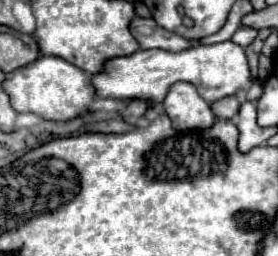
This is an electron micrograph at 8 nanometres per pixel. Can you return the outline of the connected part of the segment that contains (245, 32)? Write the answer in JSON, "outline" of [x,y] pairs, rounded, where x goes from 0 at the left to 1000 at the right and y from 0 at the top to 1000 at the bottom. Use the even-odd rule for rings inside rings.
{"outline":[[[863,102],[863,109],[849,117],[849,133],[835,141],[835,164],[849,164],[849,172],[856,172],[856,180],[871,180],[871,188],[885,188],[885,180],[921,148],[921,133],[928,133],[928,117],[921,117],[921,109]]]}

